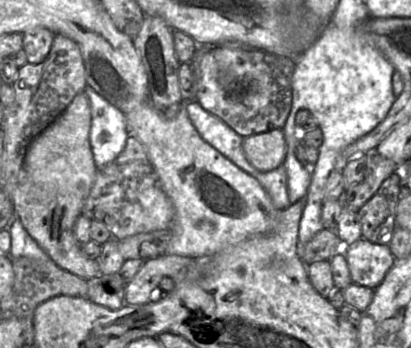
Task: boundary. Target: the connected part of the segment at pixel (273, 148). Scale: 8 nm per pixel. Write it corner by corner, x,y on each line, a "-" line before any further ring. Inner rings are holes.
281,129
244,137
243,150
252,166
262,172
282,165
287,155
287,144

